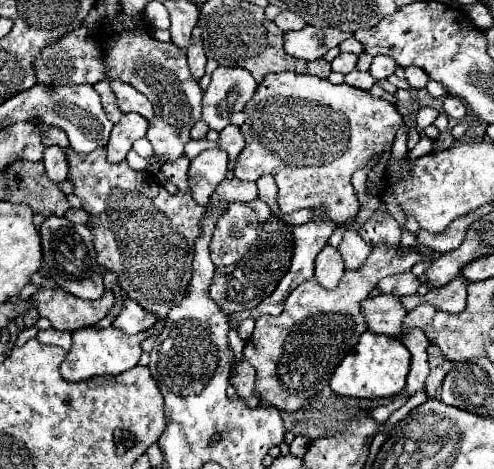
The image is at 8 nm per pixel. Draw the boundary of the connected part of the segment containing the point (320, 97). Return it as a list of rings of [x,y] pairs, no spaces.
[[[299,73],[267,75],[243,111],[247,113],[247,121],[241,125],[241,131],[247,143],[237,157],[235,177],[241,181],[257,181],[261,175],[271,173],[279,189],[277,205],[283,215],[303,207],[321,209],[323,215],[327,215],[337,225],[345,225],[345,221],[355,217],[359,211],[351,175],[357,169],[367,167],[375,157],[385,157],[387,147],[393,145],[403,123],[397,107],[385,99],[373,97],[367,91],[355,89],[347,83],[333,85],[319,77]]]

